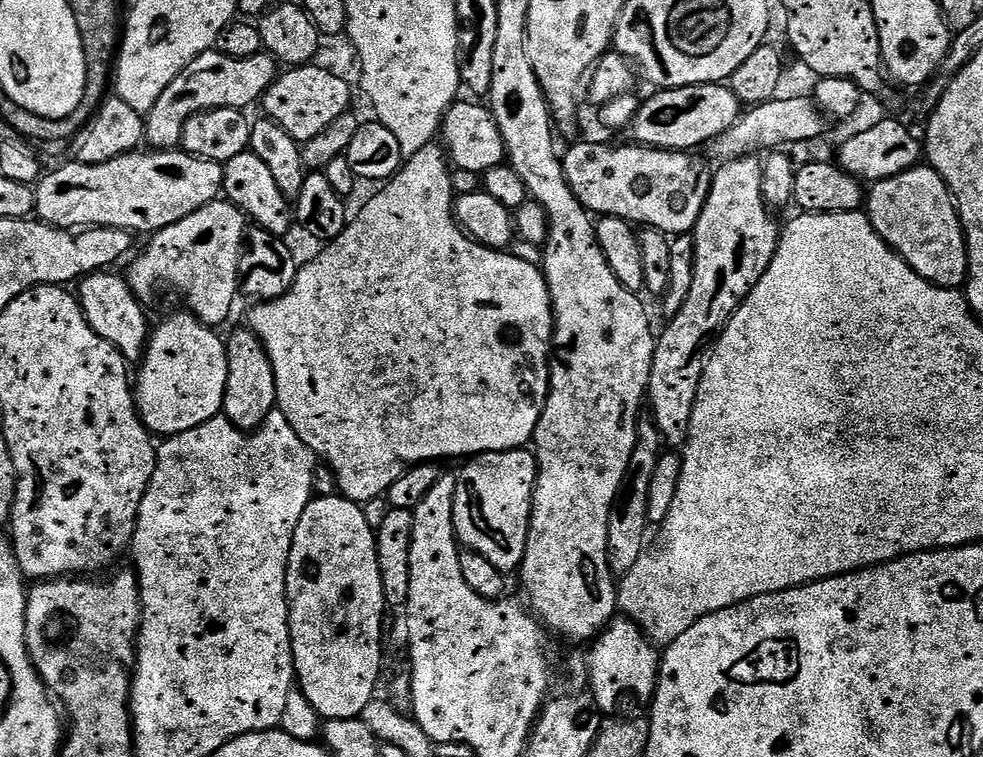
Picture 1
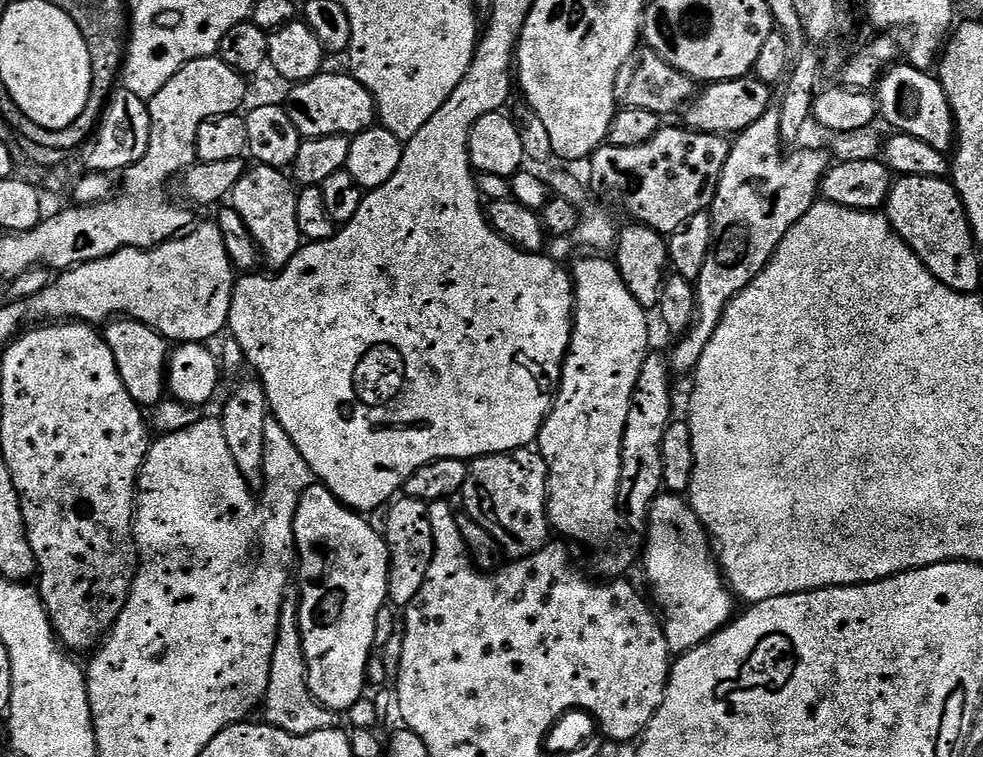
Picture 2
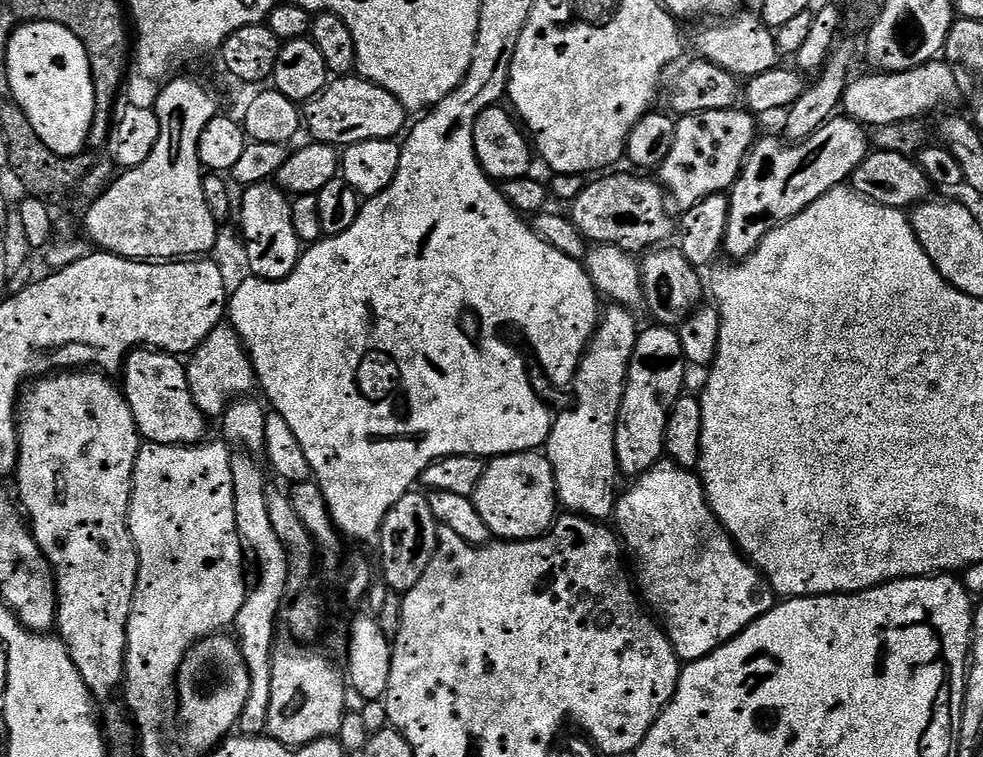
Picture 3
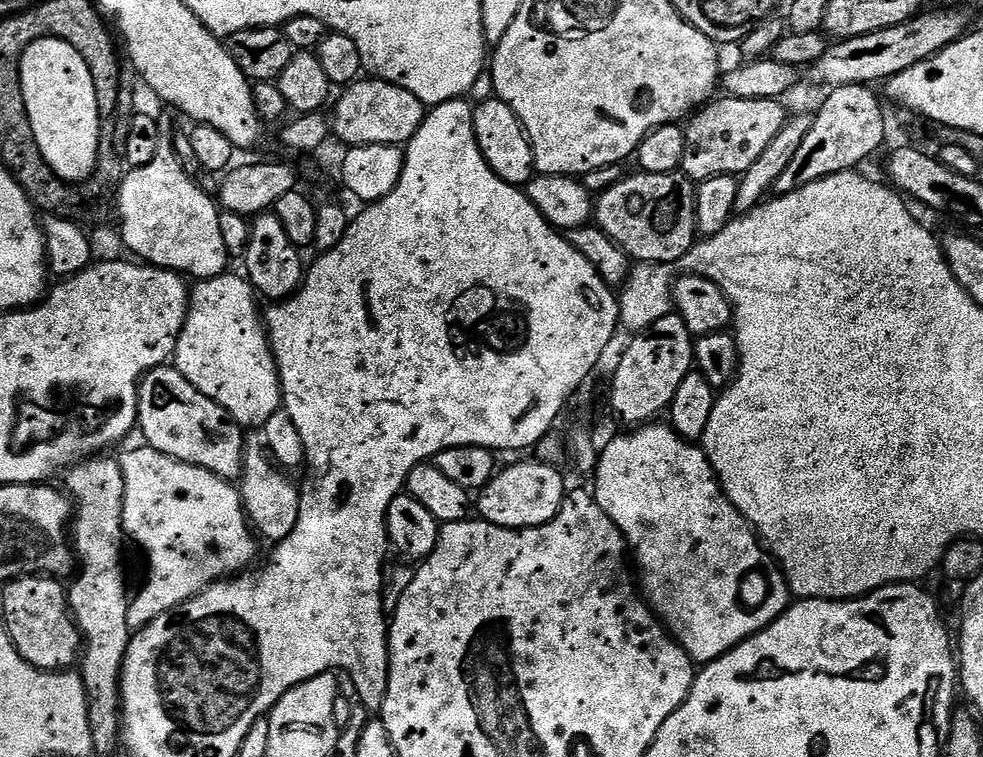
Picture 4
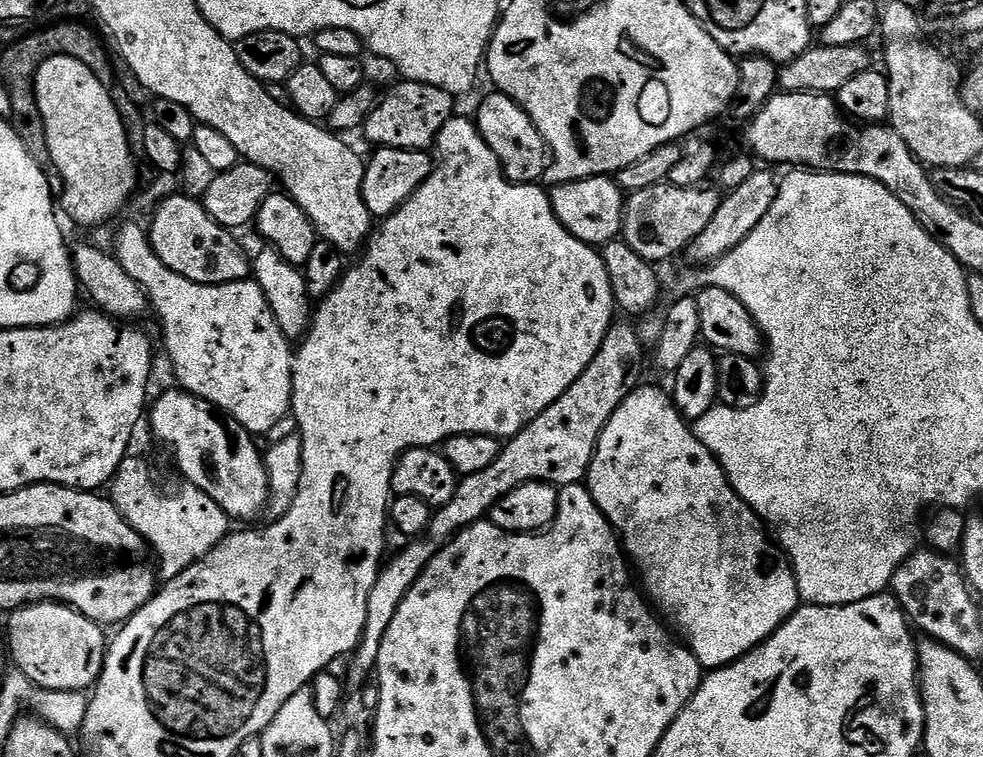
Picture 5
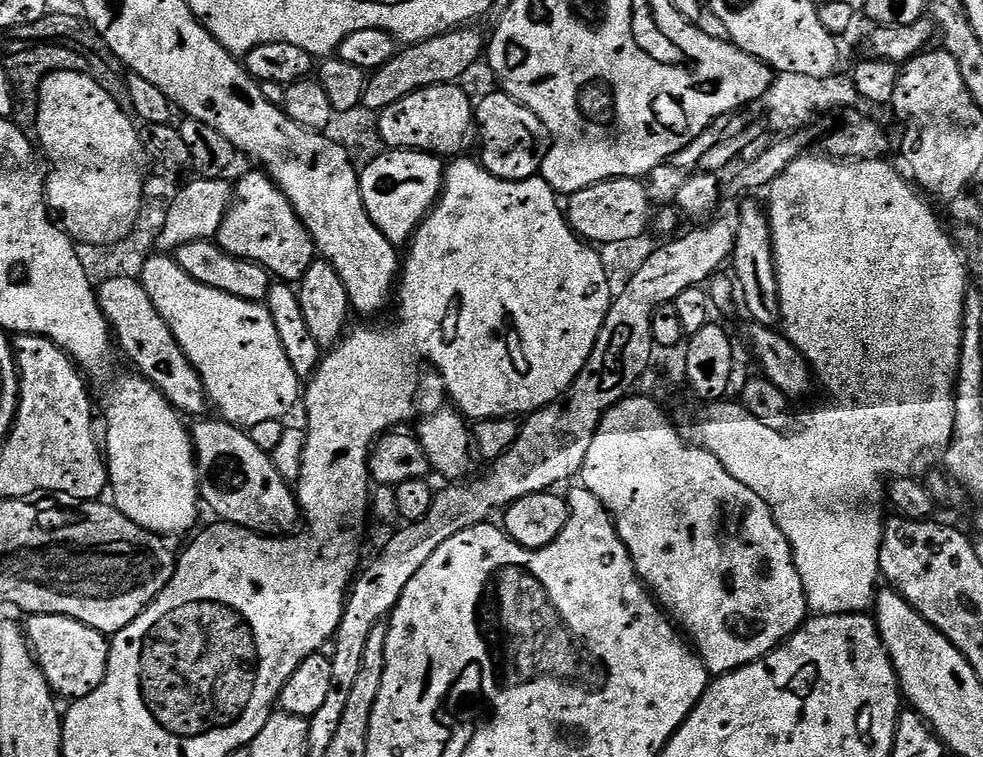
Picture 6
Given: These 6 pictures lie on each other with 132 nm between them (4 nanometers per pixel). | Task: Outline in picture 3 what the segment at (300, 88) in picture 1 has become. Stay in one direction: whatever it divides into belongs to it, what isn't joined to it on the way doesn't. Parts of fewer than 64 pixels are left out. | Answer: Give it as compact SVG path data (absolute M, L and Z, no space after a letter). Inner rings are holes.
M359 74L333 79L316 99L308 101L302 108L302 124L306 132L308 128L312 135L309 137L315 143L333 146L371 140L396 140L405 131L409 120L410 113L404 109L402 102L398 102L398 98L394 98L394 94L390 94L390 90L365 80Z

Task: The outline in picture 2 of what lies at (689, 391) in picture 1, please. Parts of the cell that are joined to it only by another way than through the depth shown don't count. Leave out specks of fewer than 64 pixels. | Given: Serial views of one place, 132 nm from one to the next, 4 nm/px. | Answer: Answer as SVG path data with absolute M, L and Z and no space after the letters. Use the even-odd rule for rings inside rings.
M770 110L758 118L735 137L728 149L726 166L722 170L722 178L718 182L716 196L712 199L710 215L712 218L712 241L706 254L706 266L702 266L702 274L694 281L696 290L696 320L687 333L679 337L676 349L670 352L670 363L673 373L695 373L698 362L702 358L702 350L714 338L714 330L726 310L726 306L741 292L769 262L778 246L786 238L786 234L817 203L820 182L830 167L830 156L827 151L819 152L816 148L804 148L801 152L792 152L789 156L780 156L780 113Z

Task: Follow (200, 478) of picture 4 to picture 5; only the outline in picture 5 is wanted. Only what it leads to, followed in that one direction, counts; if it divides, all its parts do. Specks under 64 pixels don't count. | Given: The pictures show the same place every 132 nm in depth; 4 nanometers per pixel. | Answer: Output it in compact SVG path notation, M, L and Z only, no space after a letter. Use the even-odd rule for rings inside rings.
M135 454L124 457L124 461L118 466L110 485L112 505L120 511L122 518L126 518L129 526L152 549L155 559L158 561L159 575L165 581L173 580L175 576L182 574L182 570L186 570L191 564L198 562L206 554L210 554L210 550L214 550L214 546L218 546L218 542L222 542L230 531L230 518L222 510L222 506L218 506L218 502L214 502L214 498L210 498L210 494L198 490L187 482L181 483L181 485L181 488L163 488L152 477L151 466L146 461L139 460Z

